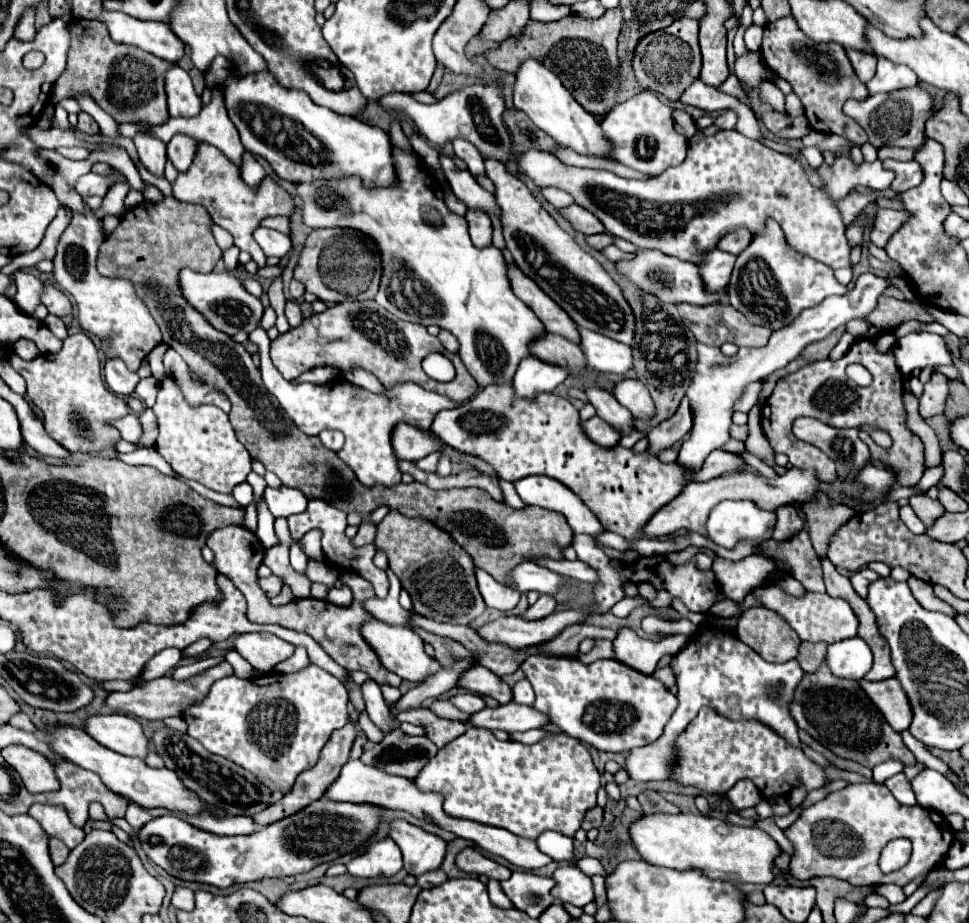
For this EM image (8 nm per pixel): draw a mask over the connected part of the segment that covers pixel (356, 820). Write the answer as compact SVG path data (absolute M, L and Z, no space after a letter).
M321 798L305 810L259 828L249 836L215 836L189 826L181 818L161 816L139 830L139 840L147 858L167 874L185 882L199 882L225 890L233 884L295 876L309 872L317 864L335 860L369 840L379 824L381 812L379 806L331 802Z

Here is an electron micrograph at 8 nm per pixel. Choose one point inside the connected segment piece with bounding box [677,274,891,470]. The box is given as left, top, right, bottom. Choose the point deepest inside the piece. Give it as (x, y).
(718, 381)

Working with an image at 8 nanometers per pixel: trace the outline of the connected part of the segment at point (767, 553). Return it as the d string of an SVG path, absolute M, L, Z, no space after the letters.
M803 530L803 534L797 534L795 538L787 540L787 544L783 544L781 548L775 540L765 542L761 546L761 554L771 560L787 562L787 566L793 568L793 576L803 584L805 590L825 592L821 560L817 554L811 552L811 540L805 530Z

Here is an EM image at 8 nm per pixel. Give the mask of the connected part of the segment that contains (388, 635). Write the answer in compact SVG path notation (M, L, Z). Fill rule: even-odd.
M373 618L373 620L367 620L367 624L361 626L361 634L363 634L365 642L371 646L371 650L375 650L381 664L389 672L395 672L397 676L401 676L403 680L423 682L429 674L433 674L435 670L441 668L441 664L435 658L429 658L423 652L423 640L413 630L409 630L407 626L387 626L385 622Z

